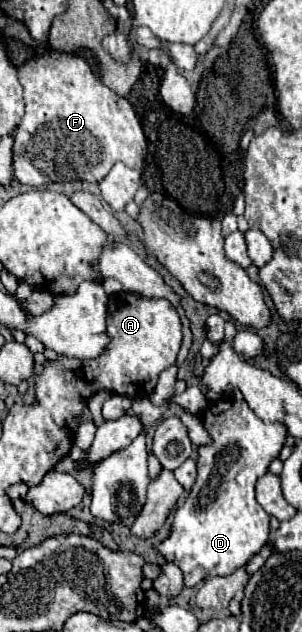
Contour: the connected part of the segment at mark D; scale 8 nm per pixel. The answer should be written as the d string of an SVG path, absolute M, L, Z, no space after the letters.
M214 403L204 411L202 423L212 437L212 443L198 447L198 479L184 505L178 507L174 515L170 537L158 547L168 563L176 563L182 569L186 587L198 585L208 575L234 573L268 543L270 515L258 505L254 497L254 487L256 481L268 473L270 463L278 457L286 439L286 427L282 423L264 423L254 411L246 407L246 403Z

